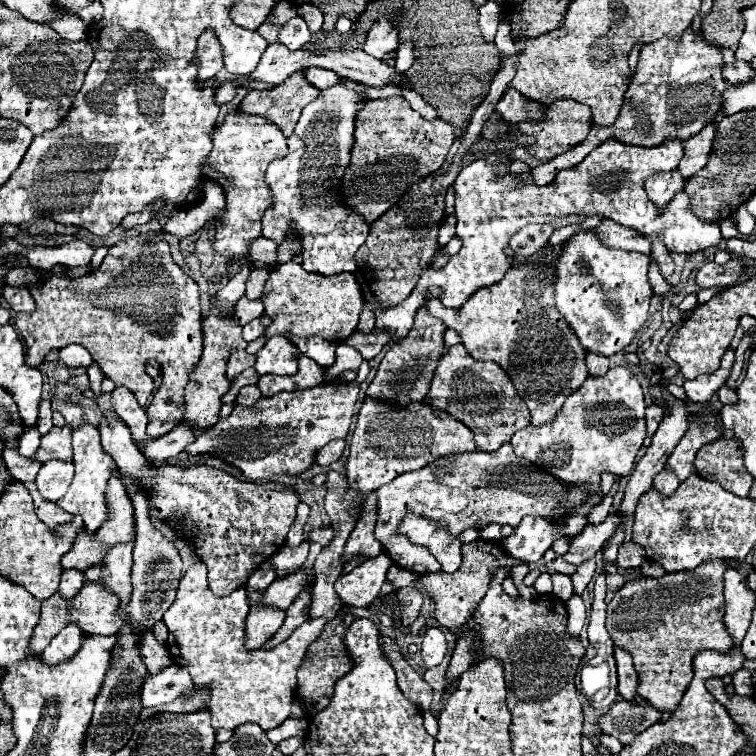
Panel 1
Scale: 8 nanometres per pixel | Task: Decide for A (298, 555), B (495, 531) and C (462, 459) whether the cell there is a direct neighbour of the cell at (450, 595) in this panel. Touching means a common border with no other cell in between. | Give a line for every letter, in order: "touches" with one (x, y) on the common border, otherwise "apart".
A: apart
B: touches (488, 540)
C: touches (430, 572)

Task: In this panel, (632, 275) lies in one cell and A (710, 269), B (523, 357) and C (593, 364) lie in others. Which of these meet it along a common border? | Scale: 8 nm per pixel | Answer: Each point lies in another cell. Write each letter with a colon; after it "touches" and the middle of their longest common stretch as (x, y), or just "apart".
A: apart
B: touches (555, 299)
C: touches (598, 353)

